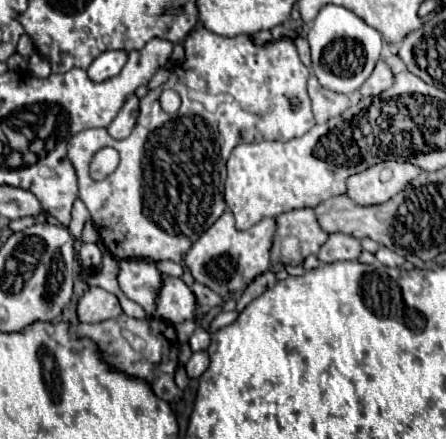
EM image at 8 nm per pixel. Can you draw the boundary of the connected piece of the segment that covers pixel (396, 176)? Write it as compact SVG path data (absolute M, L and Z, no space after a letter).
M381 162L361 174L351 176L347 180L347 196L357 206L385 204L419 174L421 170L411 162Z

